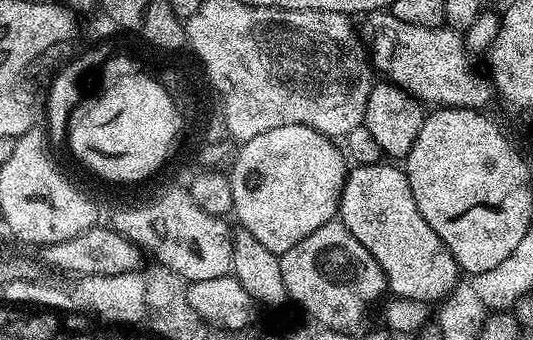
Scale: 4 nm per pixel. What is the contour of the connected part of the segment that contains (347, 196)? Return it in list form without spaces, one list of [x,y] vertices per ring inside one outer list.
[[[380,161],[371,166],[354,166],[347,173],[338,205],[340,221],[368,252],[372,252],[384,272],[391,295],[438,304],[460,281],[458,262],[440,236],[432,232],[428,220],[420,216],[405,169],[398,167],[397,170],[394,166],[397,165]]]

